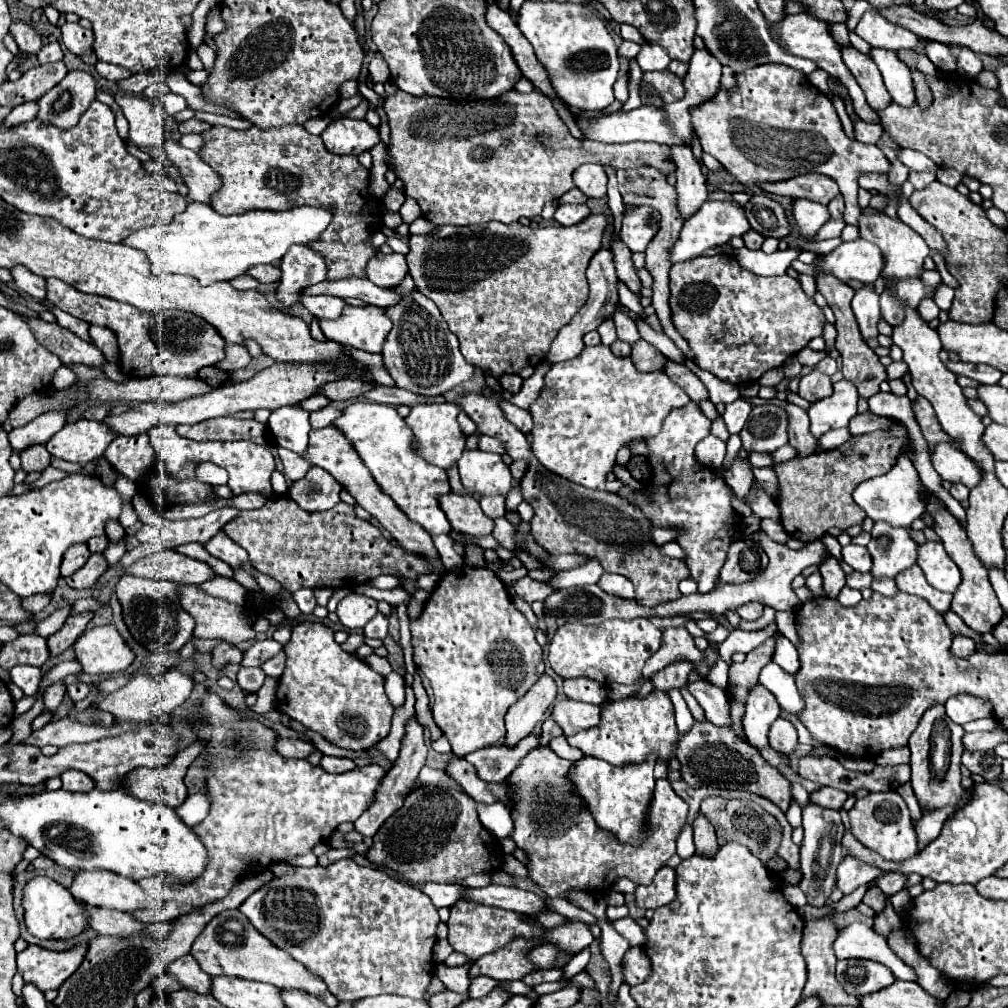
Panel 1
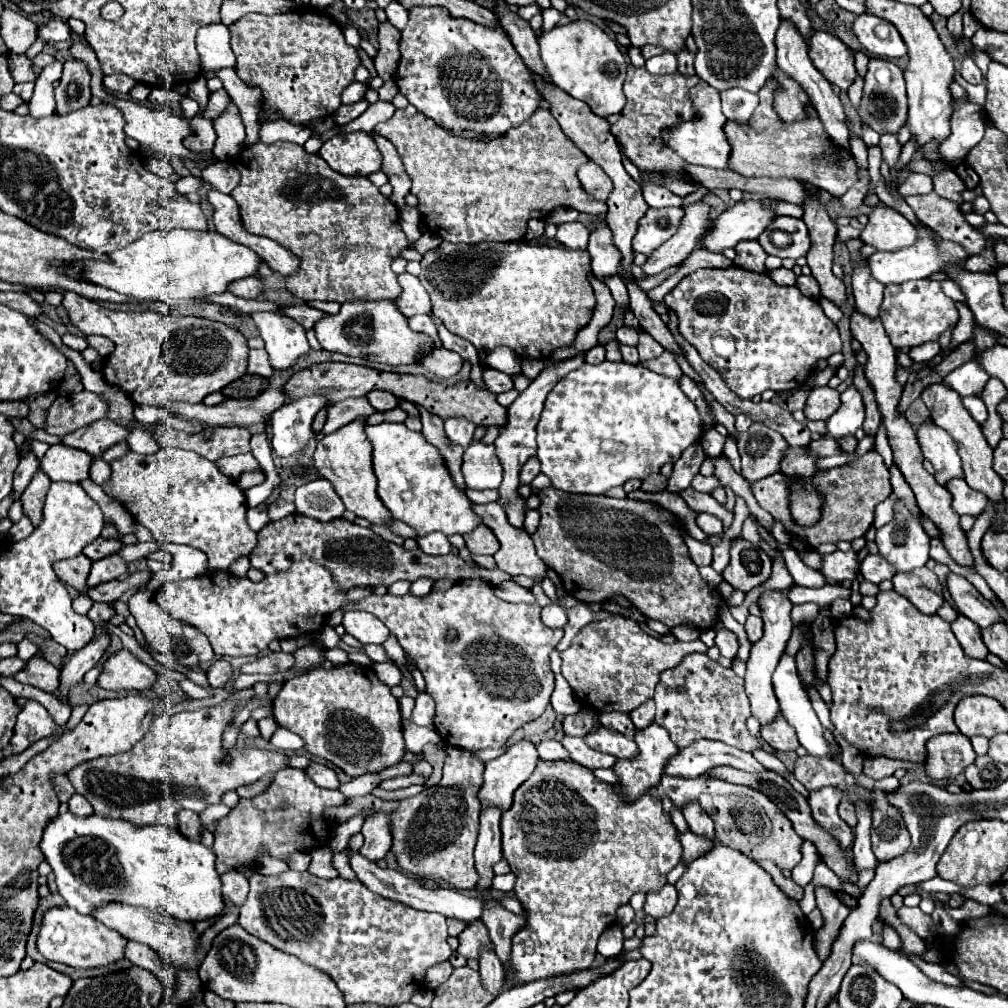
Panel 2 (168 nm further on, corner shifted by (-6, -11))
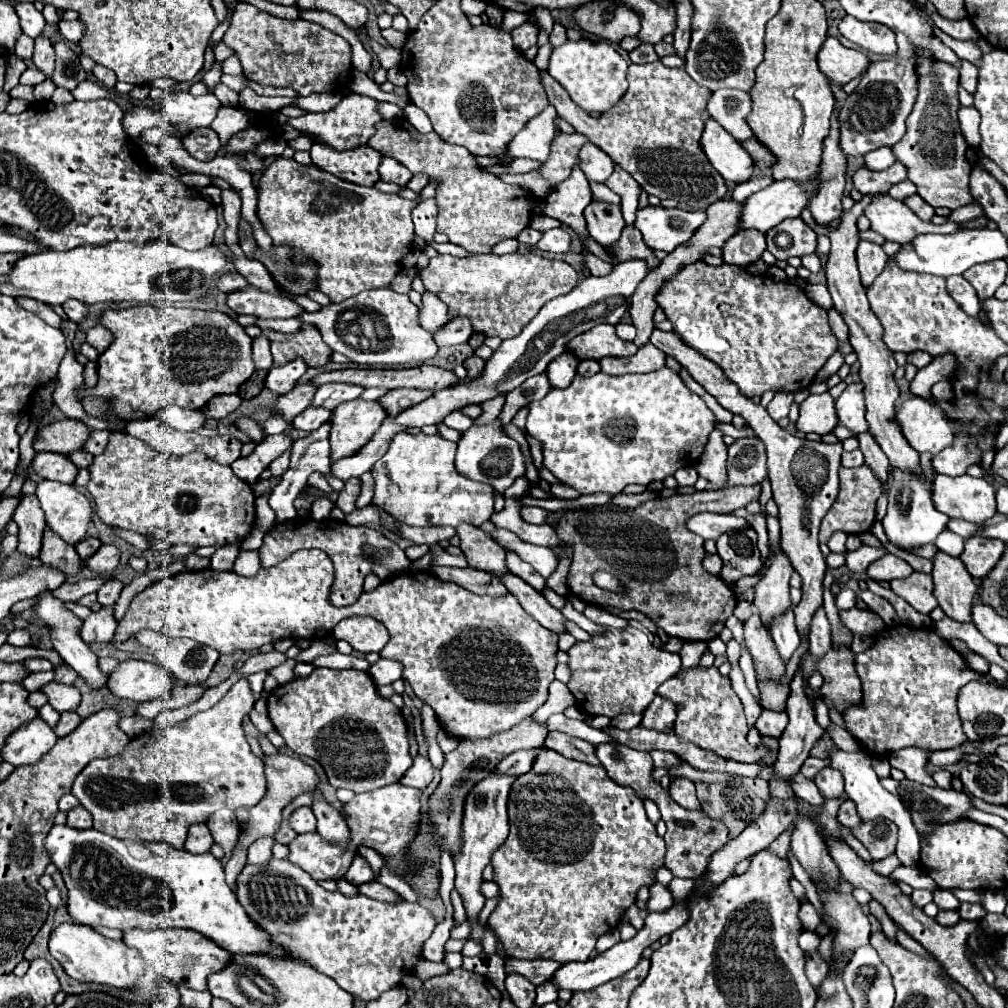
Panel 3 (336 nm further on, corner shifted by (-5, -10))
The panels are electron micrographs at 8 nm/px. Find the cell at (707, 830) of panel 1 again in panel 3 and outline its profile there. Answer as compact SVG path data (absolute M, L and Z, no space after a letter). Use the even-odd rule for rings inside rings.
M672 779L670 783L670 789L668 789L670 797L674 801L678 801L684 809L690 809L690 811L700 811L700 803L698 803L698 797L696 797L696 791L694 791L694 783L688 781L688 779Z

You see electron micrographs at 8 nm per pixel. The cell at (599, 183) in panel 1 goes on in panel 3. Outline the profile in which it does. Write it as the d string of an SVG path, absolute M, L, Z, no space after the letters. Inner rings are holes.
M586 143L580 151L580 169L590 183L606 183L614 171L614 163L600 147Z

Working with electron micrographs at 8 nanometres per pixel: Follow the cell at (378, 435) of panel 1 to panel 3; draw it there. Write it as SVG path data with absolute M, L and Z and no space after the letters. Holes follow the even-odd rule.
M406 431L396 433L388 445L388 451L370 469L374 477L372 501L400 523L412 527L458 527L460 523L470 523L474 527L480 527L494 513L494 489L486 487L484 483L474 483L464 475L458 475L458 471L454 469L454 455L456 455L456 445L452 441L442 439L438 433L436 435L424 435L424 433L410 435Z

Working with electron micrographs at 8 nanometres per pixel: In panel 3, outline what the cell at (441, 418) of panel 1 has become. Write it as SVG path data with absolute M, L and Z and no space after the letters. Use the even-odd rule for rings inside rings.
M454 411L454 413L446 415L444 423L446 423L448 427L456 429L456 431L462 431L462 433L464 433L464 431L468 431L468 429L472 427L472 419L470 419L470 417L466 417L466 415L462 415L462 413L458 413L458 411Z

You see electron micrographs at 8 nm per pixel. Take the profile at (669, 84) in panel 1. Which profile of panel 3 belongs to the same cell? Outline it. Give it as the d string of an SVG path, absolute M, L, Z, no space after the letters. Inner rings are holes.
M660 61L646 65L632 63L628 67L628 91L616 103L614 111L608 111L598 119L588 117L588 113L582 111L546 71L540 71L540 79L556 113L578 133L586 135L588 141L608 153L650 195L676 199L692 209L706 209L726 195L722 175L706 163L706 155L698 149L698 137L710 117L706 113L706 103L712 93L698 85L684 67L670 69Z

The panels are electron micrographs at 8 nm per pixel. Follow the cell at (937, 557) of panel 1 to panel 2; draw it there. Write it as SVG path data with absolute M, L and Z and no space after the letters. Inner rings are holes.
M949 574L947 588L955 602L955 608L963 612L969 620L973 620L979 628L989 628L991 624L1005 622L1003 616L995 610L995 606L983 598L973 584L969 584L963 576Z

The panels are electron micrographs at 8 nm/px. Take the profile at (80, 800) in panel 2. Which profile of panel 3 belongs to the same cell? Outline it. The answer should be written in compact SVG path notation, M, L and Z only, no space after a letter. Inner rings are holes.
M76 805L74 809L68 811L68 821L66 821L66 823L68 823L70 827L90 829L90 827L92 827L92 817L90 817L90 813L88 813L84 807Z

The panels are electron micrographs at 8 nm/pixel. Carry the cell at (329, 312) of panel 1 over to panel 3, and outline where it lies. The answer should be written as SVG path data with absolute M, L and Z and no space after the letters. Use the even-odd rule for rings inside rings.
M248 285L244 287L244 291L234 291L228 295L228 307L232 311L246 313L246 315L256 315L262 319L270 319L270 317L298 317L304 313L304 309L284 297L278 295L270 295L270 293L262 293L256 287Z

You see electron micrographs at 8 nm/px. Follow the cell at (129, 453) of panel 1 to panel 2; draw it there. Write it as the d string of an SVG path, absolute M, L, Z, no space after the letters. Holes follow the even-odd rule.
M119 442L119 444L115 444L115 446L111 446L107 452L103 452L103 460L105 462L113 462L113 460L117 460L117 458L121 458L123 456L123 452L127 452L129 450L129 446L125 444L125 442Z

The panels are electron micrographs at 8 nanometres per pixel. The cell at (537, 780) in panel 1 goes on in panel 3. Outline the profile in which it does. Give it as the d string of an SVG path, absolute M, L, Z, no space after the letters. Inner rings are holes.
M550 749L542 751L542 755L538 755L538 759L534 761L534 767L526 775L520 775L514 781L514 787L510 791L508 815L510 815L510 835L492 853L494 881L500 887L500 897L502 899L496 905L496 909L492 911L492 915L488 917L488 925L496 931L498 939L504 945L506 955L512 957L512 959L528 959L528 961L532 961L532 959L552 959L552 961L558 961L558 963L588 961L590 953L594 951L594 945L596 945L598 937L612 931L618 925L620 915L634 903L636 891L642 885L652 885L656 881L656 871L664 865L664 853L666 853L664 839L656 833L656 825L648 819L648 815L644 811L644 803L636 795L636 791L630 791L630 787L614 783L606 775L604 767L594 767L594 765L588 765L588 763L566 759L566 757L562 757L562 755L558 755L556 751L550 751Z

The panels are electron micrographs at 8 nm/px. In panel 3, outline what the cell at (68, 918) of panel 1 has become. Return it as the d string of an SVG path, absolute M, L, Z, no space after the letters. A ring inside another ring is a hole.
M60 923L50 935L48 949L50 955L60 961L64 971L78 981L92 981L120 989L134 989L142 977L144 959L140 959L140 955L120 939L104 937L100 931L96 931L90 925Z

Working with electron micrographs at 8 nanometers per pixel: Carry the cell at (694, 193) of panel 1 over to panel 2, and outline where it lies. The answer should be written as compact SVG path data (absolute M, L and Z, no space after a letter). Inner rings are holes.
M695 202L685 208L685 218L679 226L679 232L667 240L663 246L659 246L647 262L641 266L645 276L655 276L663 272L669 266L681 264L697 246L699 236L705 232L705 226L709 224L709 206L703 202Z

